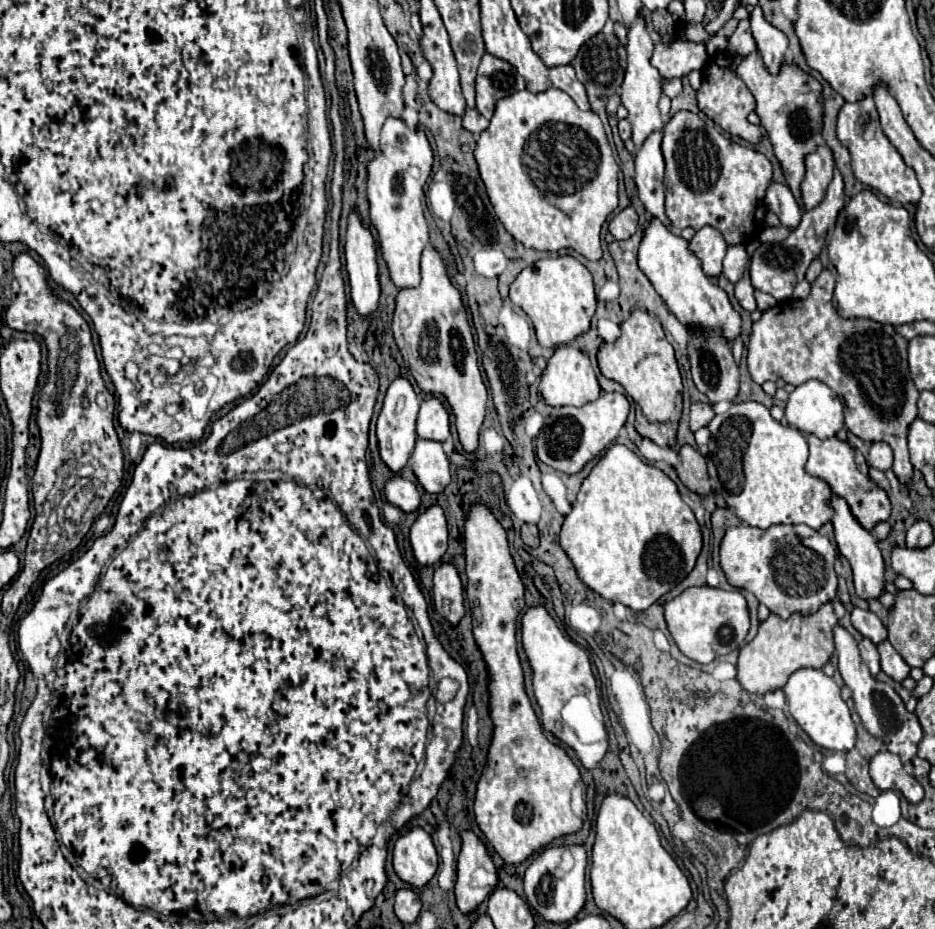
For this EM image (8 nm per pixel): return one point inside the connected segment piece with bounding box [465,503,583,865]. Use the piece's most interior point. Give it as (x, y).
(526, 804)

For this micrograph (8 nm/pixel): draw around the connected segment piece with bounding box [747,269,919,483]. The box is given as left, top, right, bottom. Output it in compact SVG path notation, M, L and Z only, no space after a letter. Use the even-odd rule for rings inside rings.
M829 269L811 283L811 293L807 299L787 299L775 307L763 311L761 319L753 323L747 365L755 383L763 385L765 381L783 379L791 385L801 385L809 379L823 381L829 385L845 403L845 427L863 441L885 441L895 453L893 471L901 483L911 479L913 465L909 461L907 449L907 427L917 417L917 397L919 391L913 385L907 369L907 341L895 331L893 325L881 325L869 319L843 319L831 299L835 289L835 277Z

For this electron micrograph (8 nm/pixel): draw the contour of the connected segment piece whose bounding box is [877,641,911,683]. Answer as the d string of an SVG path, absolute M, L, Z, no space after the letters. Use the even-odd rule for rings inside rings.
M883 641L881 645L877 645L877 649L879 649L879 655L881 655L881 669L889 675L889 677L893 677L895 681L903 681L903 679L907 679L909 677L909 671L911 671L911 667L903 661L903 657L889 645L889 641Z

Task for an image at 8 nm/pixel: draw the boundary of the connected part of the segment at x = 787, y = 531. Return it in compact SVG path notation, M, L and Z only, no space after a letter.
M739 525L729 527L721 541L721 567L727 581L753 593L781 619L789 619L793 613L813 615L821 605L835 599L835 559L837 551L831 541L807 525L775 525L765 531Z

